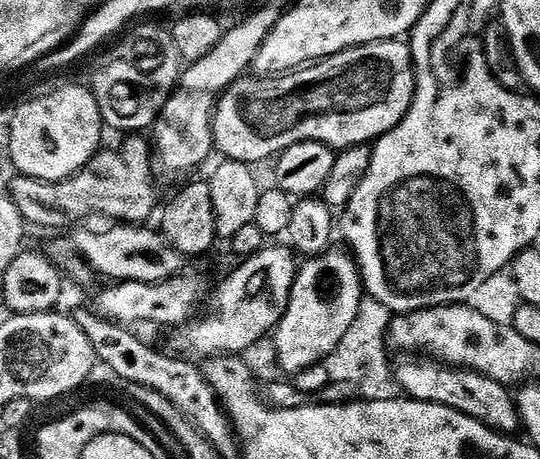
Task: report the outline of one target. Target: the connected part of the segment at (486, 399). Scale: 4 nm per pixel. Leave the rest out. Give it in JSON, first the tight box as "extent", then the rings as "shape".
{"extent":[397,357,520,436],"shape":[[[411,357],[408,363],[397,367],[397,376],[404,392],[410,398],[423,403],[440,403],[457,409],[485,425],[490,431],[514,436],[520,430],[519,404],[516,396],[502,383],[493,381],[476,371],[465,371],[462,367],[448,367],[427,357]]]}

